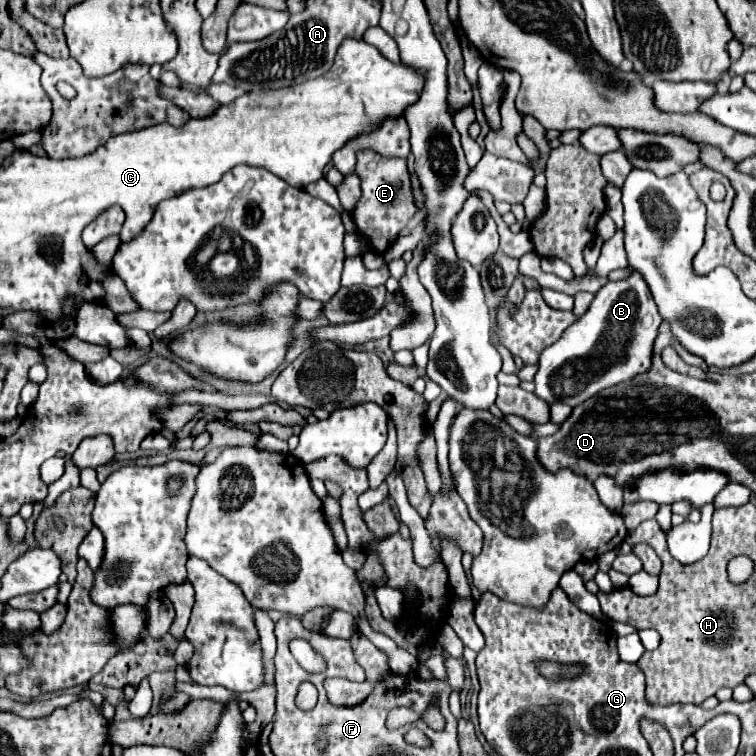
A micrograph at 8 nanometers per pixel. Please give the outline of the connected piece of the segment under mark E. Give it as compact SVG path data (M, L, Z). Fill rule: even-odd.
M360 152L356 174L362 178L362 198L358 200L352 218L358 234L362 234L370 248L376 252L388 250L388 246L398 238L398 232L408 226L412 216L416 214L412 190L410 190L410 174L406 170L406 160L402 158L382 158L374 152Z

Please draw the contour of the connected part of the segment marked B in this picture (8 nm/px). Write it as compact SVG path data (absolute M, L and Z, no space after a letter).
M638 270L628 278L608 282L592 300L588 312L572 324L558 342L544 348L534 376L534 394L552 402L578 406L600 390L642 374L652 364L652 346L662 318Z

